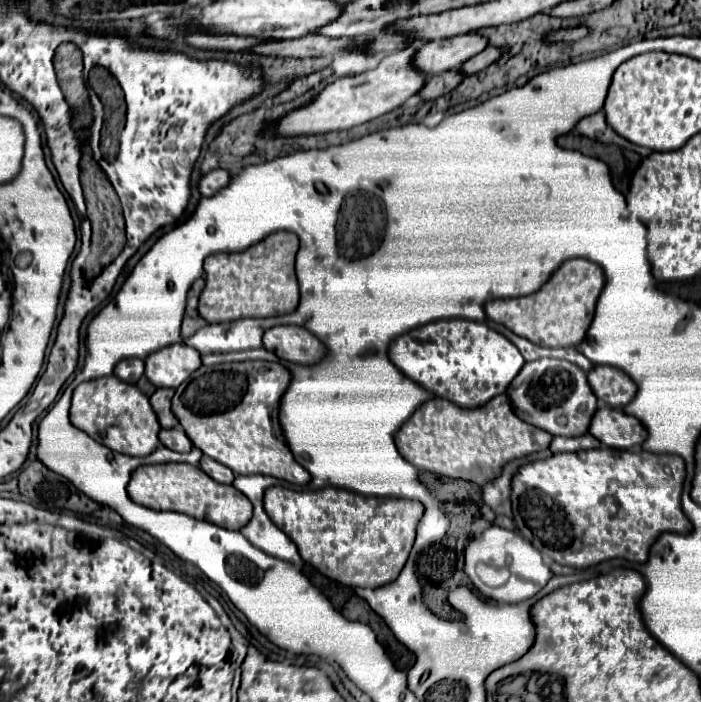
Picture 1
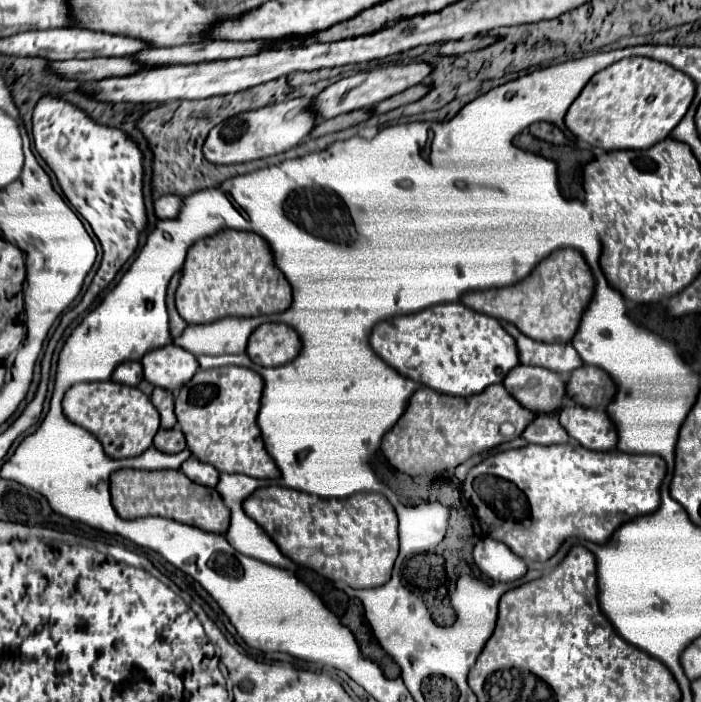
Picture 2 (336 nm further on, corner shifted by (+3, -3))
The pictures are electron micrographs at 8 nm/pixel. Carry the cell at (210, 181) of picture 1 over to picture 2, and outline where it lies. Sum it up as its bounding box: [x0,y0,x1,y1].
[155,195,181,219]

